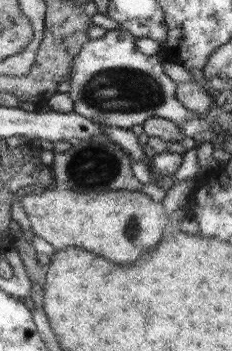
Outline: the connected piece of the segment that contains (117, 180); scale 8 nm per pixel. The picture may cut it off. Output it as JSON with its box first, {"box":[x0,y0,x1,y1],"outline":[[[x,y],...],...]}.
{"box":[51,139,143,193],"outline":[[[81,139],[72,142],[69,150],[55,152],[55,162],[51,164],[54,173],[53,187],[73,189],[79,193],[102,193],[110,190],[142,192],[143,183],[133,176],[130,155],[123,151],[113,140],[93,141]]]}

